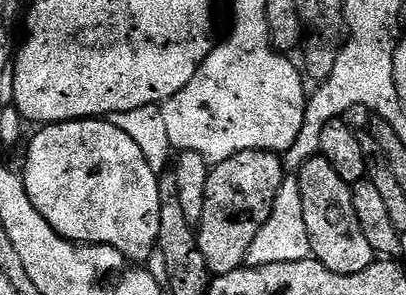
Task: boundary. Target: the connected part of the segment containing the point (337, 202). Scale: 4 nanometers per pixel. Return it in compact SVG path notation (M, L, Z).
M320 154L313 155L296 172L296 178L300 197L304 197L304 225L308 225L311 256L318 259L320 265L328 265L332 273L361 273L368 269L368 265L376 262L376 256L360 230L360 221L352 206L351 184L344 182Z

